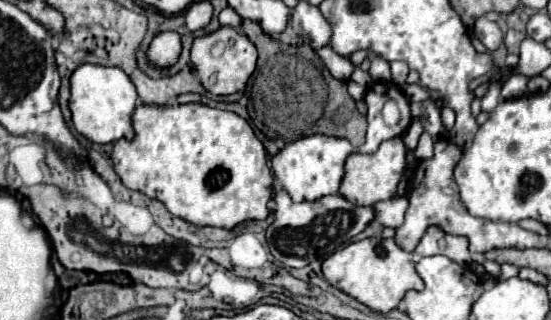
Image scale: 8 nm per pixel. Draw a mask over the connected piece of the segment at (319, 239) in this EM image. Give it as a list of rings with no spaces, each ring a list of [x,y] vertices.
[[[279,189],[273,195],[275,211],[273,225],[267,227],[267,243],[271,255],[287,265],[287,267],[305,267],[315,259],[325,259],[335,253],[339,247],[351,241],[357,233],[361,233],[367,223],[373,219],[373,207],[357,207],[343,199],[341,195],[325,195],[317,201],[301,201],[295,203],[287,195],[287,191]]]

